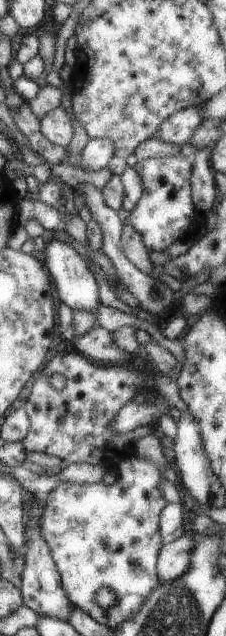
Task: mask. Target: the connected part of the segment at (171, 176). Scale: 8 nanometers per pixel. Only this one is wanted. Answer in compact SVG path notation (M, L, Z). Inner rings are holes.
M179 153L171 157L141 160L134 168L141 176L143 193L130 211L130 224L141 234L149 252L166 251L178 239L190 236L193 210L190 180L192 164Z

